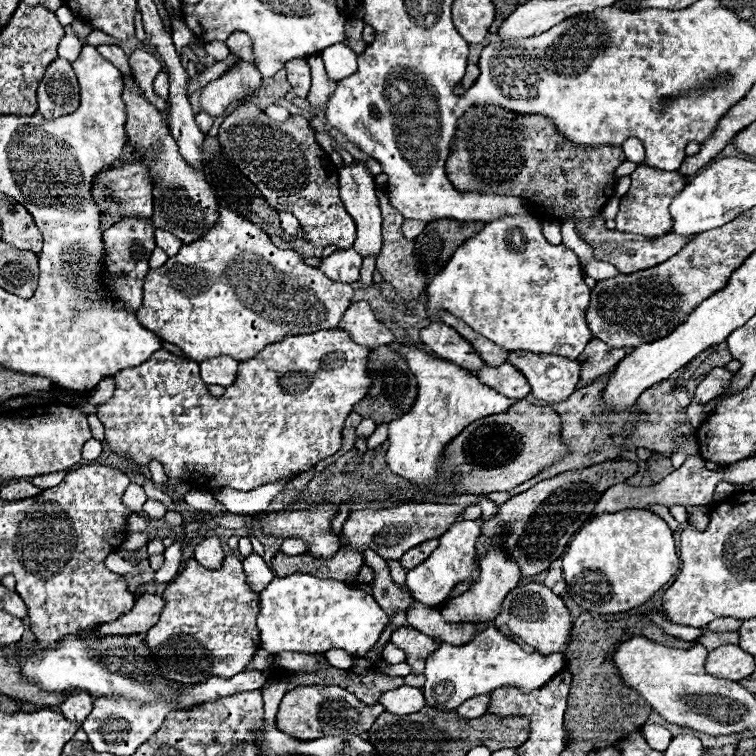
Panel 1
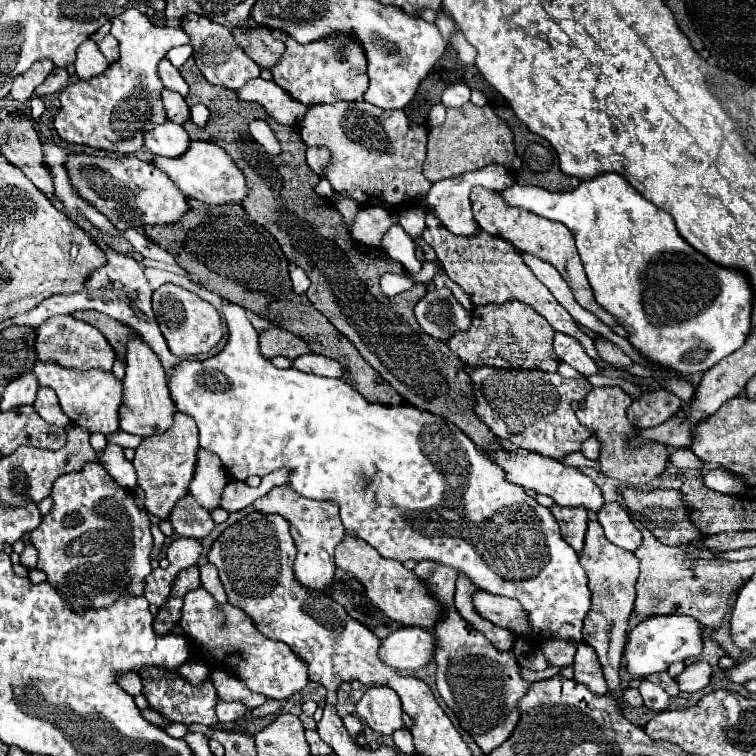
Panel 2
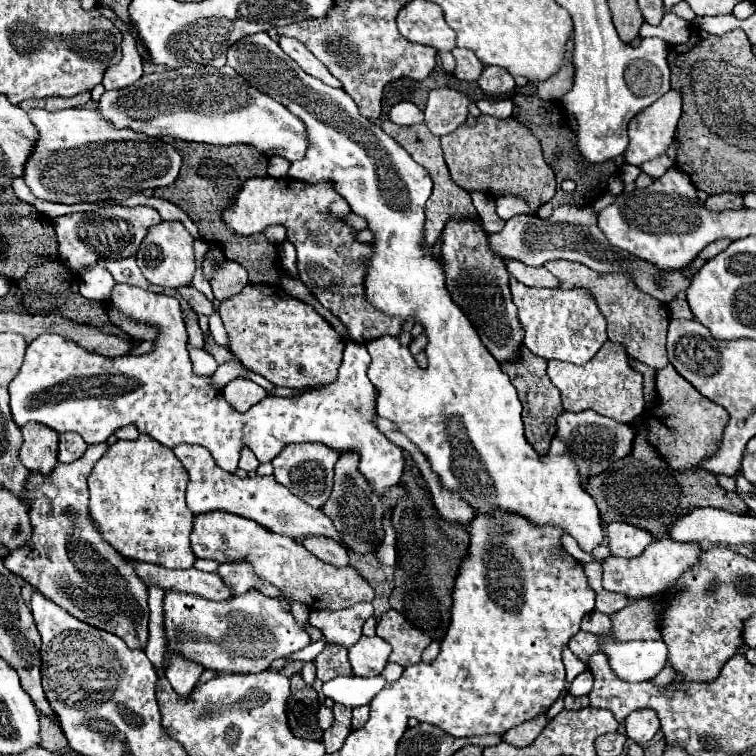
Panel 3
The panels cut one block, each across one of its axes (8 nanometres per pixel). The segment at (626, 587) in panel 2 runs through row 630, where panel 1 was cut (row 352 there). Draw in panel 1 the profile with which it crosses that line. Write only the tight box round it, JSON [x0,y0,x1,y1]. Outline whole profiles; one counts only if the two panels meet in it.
[578,338,626,382]

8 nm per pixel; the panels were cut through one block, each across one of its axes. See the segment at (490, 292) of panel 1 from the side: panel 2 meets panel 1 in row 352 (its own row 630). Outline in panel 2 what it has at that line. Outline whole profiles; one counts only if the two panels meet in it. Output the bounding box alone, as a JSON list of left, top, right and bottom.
[168,304,590,642]

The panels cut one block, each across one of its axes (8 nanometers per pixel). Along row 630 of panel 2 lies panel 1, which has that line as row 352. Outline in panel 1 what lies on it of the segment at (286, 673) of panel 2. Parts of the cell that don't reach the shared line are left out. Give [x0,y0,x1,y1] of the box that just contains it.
[136,208,354,362]

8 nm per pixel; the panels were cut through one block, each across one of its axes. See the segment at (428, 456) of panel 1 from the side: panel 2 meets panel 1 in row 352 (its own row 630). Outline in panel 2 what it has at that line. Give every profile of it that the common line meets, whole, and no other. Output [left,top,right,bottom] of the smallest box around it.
[380,628,436,670]

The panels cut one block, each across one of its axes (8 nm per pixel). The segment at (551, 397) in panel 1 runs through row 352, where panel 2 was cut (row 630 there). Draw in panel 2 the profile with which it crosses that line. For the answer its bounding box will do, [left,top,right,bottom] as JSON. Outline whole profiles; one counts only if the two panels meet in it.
[472,590,534,636]

